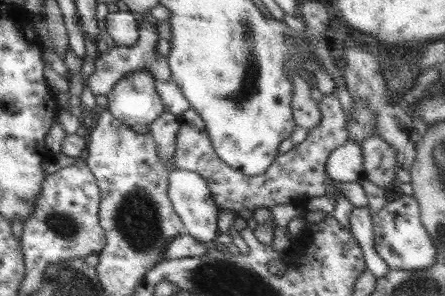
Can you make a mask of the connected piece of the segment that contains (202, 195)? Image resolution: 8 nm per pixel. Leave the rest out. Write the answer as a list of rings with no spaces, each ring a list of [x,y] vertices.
[[[175,169],[169,173],[168,182],[167,196],[183,223],[184,232],[201,243],[210,242],[217,238],[219,211],[206,181],[194,171]]]

